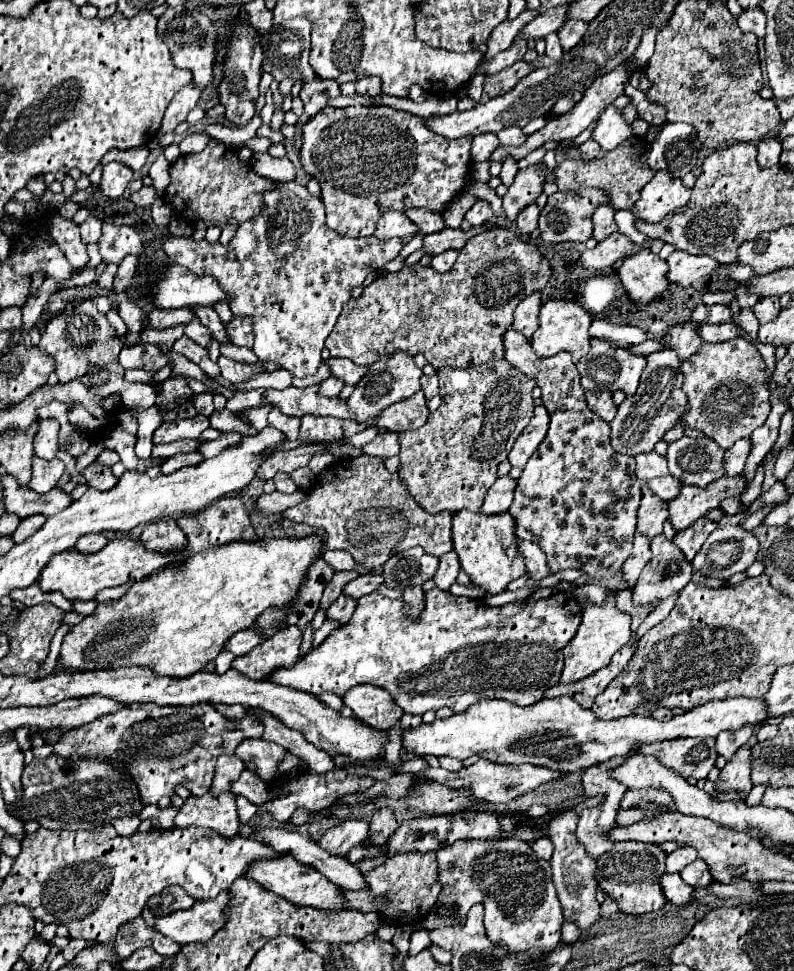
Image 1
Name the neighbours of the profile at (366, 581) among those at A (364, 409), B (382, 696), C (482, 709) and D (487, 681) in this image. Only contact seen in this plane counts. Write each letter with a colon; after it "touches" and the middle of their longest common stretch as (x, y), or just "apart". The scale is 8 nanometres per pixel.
A: apart
B: apart
C: apart
D: touches (366, 594)

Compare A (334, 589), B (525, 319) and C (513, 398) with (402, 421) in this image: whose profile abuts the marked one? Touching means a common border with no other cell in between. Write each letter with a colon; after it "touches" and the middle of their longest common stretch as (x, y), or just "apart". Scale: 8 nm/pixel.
A: apart
B: apart
C: touches (417, 428)

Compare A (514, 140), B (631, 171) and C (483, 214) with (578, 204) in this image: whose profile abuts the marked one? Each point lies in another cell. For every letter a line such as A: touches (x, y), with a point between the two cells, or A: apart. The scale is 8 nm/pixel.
A: apart
B: touches (588, 187)
C: apart

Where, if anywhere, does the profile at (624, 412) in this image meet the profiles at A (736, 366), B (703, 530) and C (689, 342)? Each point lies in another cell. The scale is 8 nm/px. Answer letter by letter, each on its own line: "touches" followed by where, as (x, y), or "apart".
A: touches (682, 390)
B: apart
C: touches (675, 352)

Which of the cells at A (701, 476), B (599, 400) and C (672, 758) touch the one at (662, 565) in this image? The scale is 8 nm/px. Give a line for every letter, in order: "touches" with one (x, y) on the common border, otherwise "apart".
A: apart
B: apart
C: apart

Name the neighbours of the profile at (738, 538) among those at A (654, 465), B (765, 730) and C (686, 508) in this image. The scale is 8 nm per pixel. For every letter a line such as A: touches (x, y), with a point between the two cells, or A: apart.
A: apart
B: apart
C: apart

